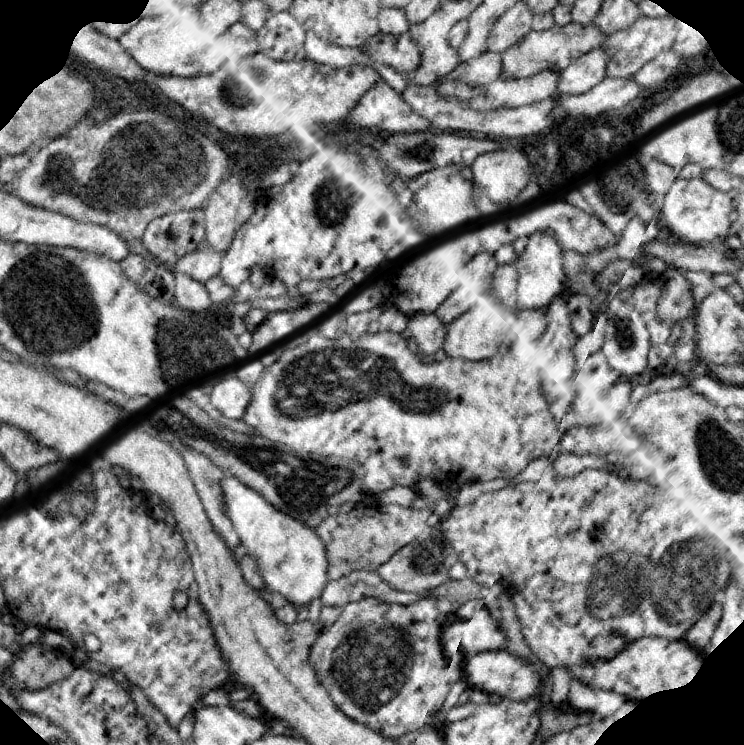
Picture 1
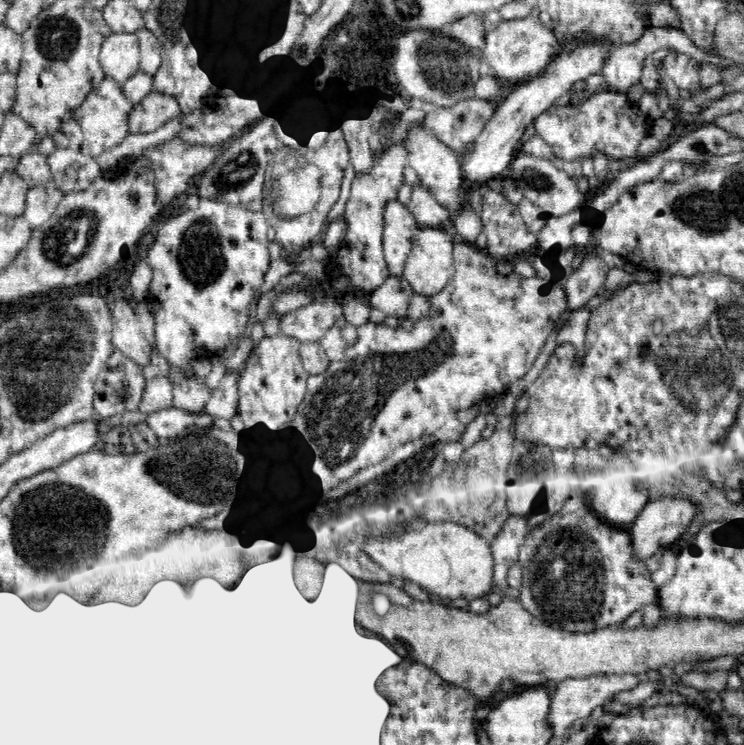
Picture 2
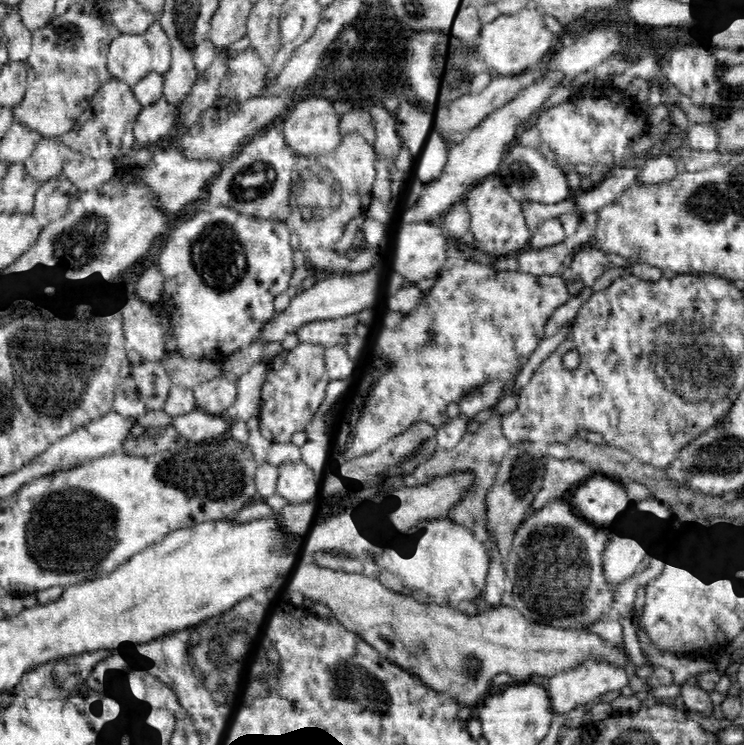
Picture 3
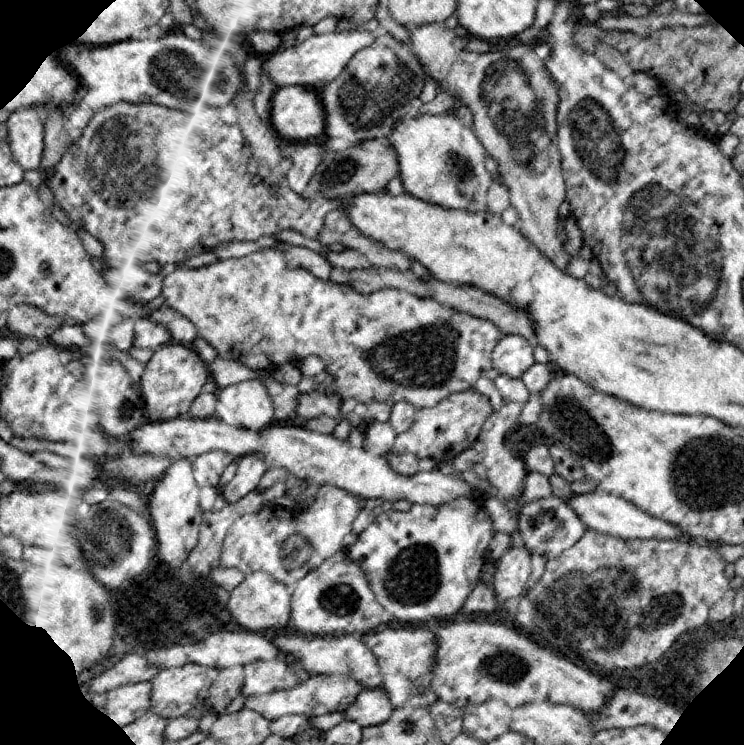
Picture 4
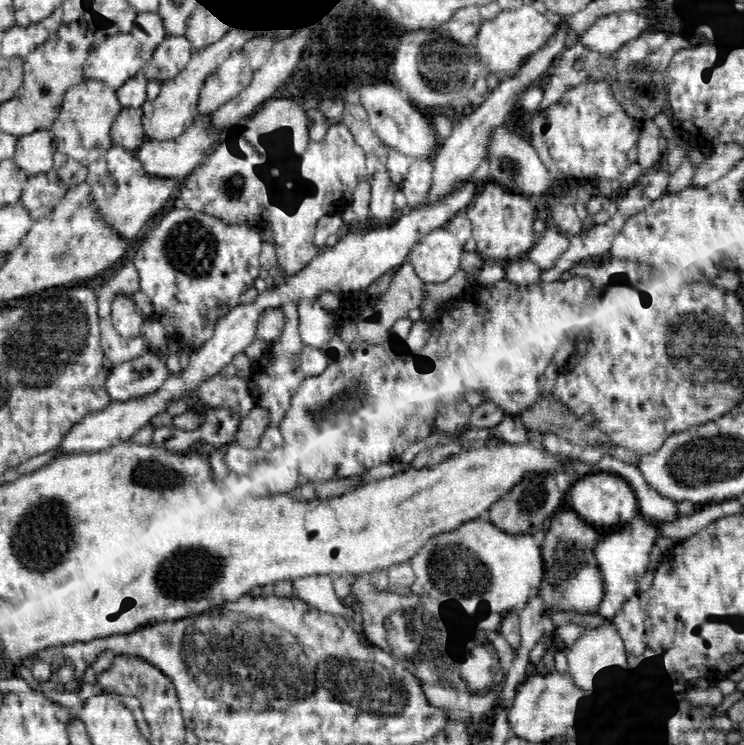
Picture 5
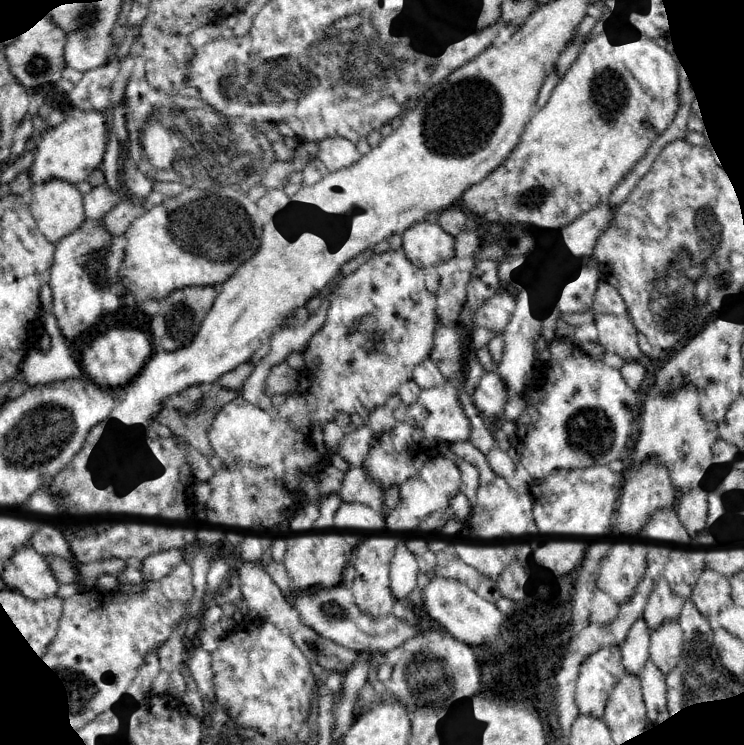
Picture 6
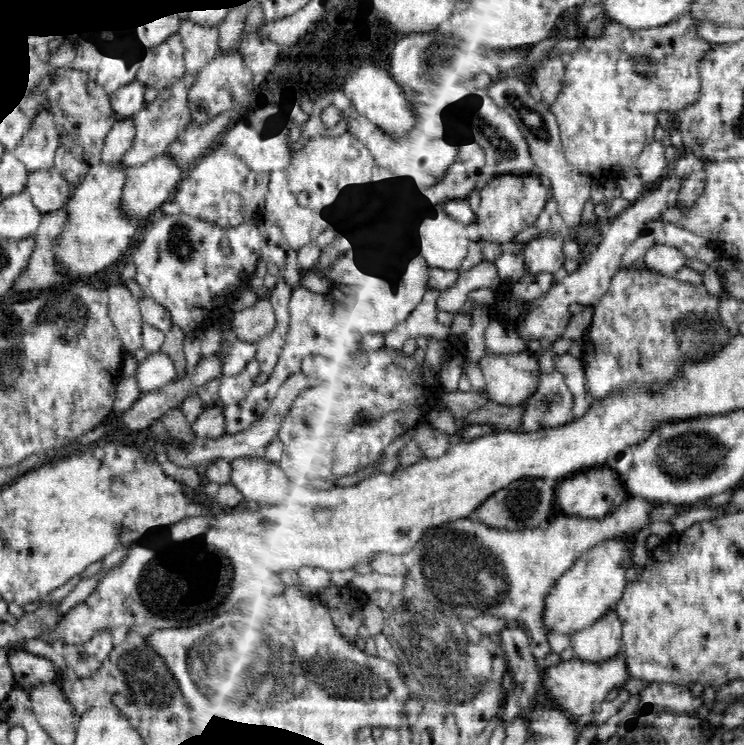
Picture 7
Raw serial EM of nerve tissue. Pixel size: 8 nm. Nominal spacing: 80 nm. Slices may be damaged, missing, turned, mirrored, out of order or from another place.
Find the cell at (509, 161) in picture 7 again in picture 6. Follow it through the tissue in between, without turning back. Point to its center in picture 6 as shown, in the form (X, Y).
(333, 613)

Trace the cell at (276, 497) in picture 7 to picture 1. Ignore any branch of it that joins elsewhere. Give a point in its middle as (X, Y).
(231, 399)

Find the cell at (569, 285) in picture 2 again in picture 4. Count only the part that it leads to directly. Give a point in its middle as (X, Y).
(136, 283)

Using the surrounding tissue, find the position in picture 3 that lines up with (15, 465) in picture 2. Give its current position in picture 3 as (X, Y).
(29, 468)

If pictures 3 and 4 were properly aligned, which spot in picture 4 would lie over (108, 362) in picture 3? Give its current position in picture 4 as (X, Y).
(563, 567)

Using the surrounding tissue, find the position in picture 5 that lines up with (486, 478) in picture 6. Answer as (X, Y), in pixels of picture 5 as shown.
(297, 249)

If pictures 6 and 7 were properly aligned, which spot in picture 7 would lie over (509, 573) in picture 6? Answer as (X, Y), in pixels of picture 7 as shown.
(331, 125)

